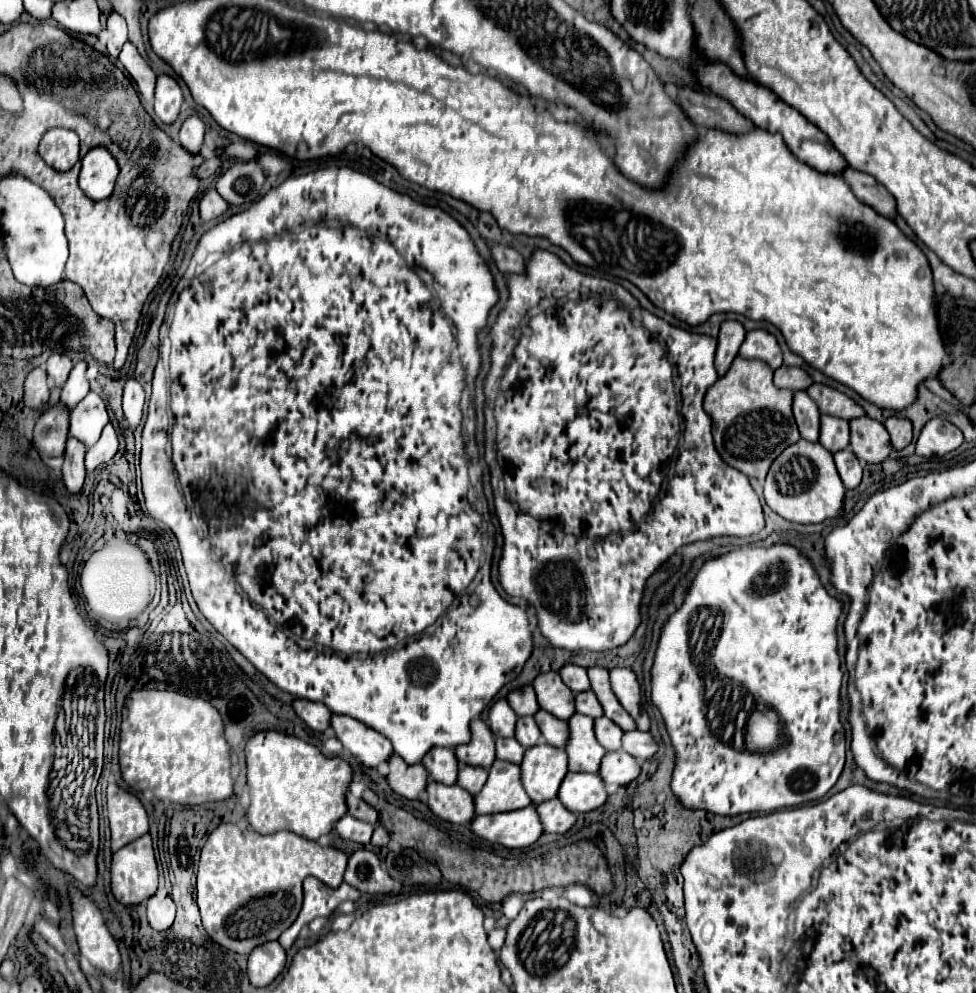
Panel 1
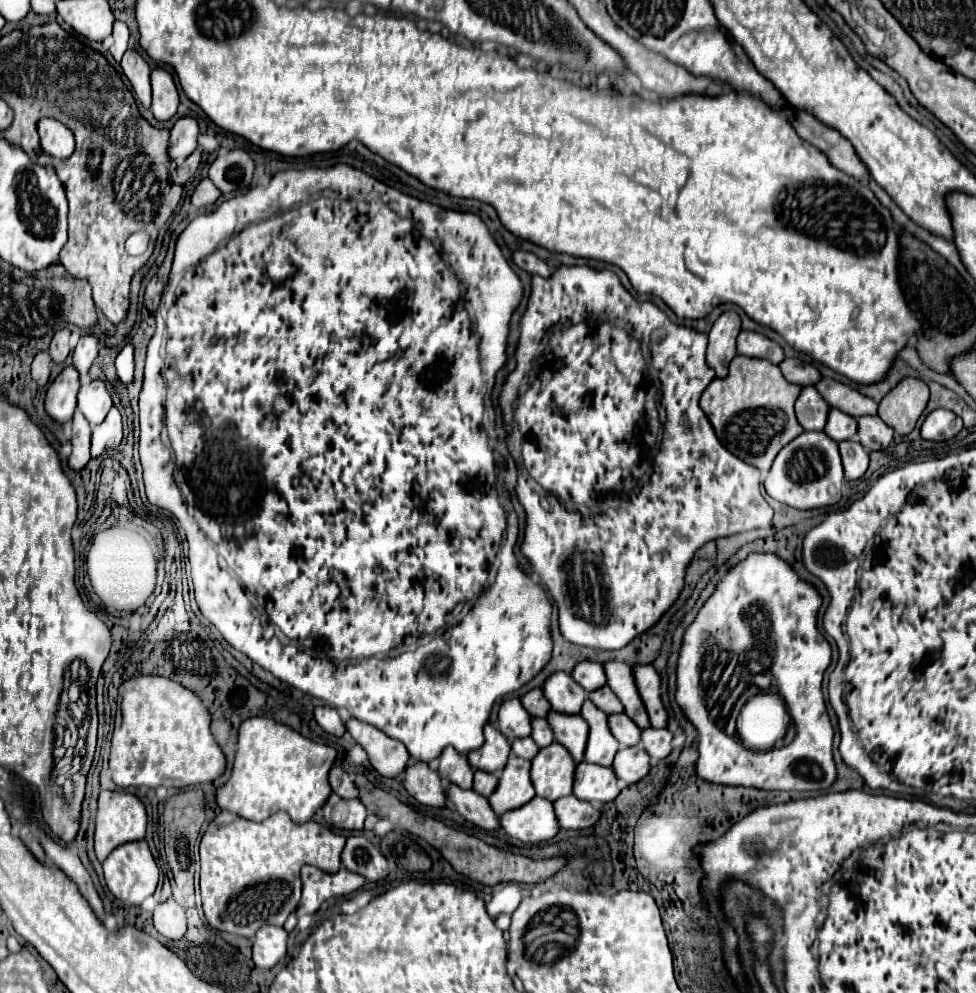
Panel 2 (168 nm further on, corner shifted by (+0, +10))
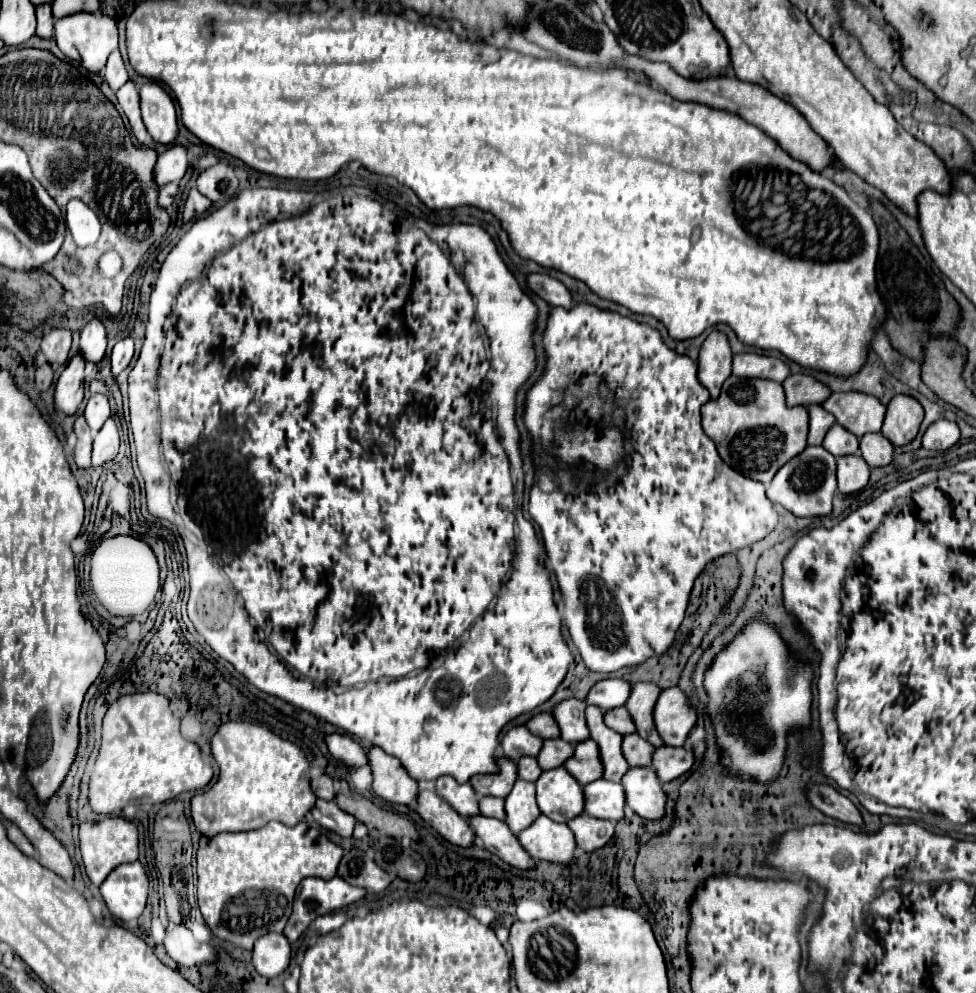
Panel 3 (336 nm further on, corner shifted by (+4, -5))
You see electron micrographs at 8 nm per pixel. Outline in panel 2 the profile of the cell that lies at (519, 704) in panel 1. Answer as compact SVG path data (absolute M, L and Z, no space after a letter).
M532 689L532 691L528 691L520 701L522 701L524 709L526 709L532 717L546 717L546 715L550 713L550 709L552 709L550 703L546 701L542 689Z

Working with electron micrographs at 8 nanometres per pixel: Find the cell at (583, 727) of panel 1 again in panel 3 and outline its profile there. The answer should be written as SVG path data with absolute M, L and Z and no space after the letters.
M596 706L586 708L586 724L590 730L590 738L600 748L600 760L604 766L602 778L612 780L612 782L620 782L624 772L630 768L622 756L622 750L620 750L622 736L618 732L614 732L612 728L608 728L604 724L602 716L604 716L604 710L600 710Z

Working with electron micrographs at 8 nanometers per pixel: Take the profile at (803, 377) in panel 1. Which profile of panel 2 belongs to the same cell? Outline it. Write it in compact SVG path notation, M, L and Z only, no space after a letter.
M784 359L780 363L780 369L782 369L782 375L786 377L786 381L796 383L800 387L816 385L816 381L822 379L822 375L816 367L812 367L810 363L804 363L800 359Z

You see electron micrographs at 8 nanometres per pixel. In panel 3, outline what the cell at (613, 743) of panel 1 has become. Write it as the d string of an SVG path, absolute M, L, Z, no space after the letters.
M626 734L622 738L622 754L630 766L648 766L654 746L644 742L638 734Z

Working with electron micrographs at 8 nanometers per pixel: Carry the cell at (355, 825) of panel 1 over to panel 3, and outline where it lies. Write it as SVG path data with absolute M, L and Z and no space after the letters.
M318 800L316 806L312 808L312 816L324 830L334 832L342 838L350 838L354 832L354 826L356 826L356 818L352 814L340 810L336 802Z

